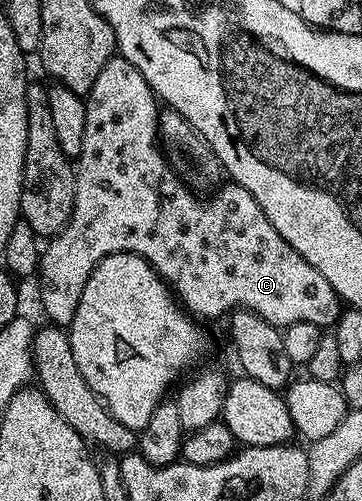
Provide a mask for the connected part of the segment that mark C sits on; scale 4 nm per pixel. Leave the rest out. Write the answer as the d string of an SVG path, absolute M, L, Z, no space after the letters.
M118 55L110 57L105 63L105 67L101 67L101 75L97 75L97 80L93 82L91 90L85 94L85 100L87 103L85 107L85 140L81 142L81 155L77 159L75 170L75 202L71 218L57 237L50 238L42 246L39 255L37 276L41 289L41 303L44 304L44 318L52 326L70 327L73 323L73 315L77 315L77 303L81 303L81 291L85 291L85 283L89 283L89 275L93 275L93 267L97 267L97 263L101 263L101 259L114 253L136 253L137 256L147 260L157 270L159 276L170 285L171 292L175 294L179 304L195 319L219 317L222 313L227 315L237 309L248 309L261 315L261 319L265 319L270 325L280 327L286 327L293 323L313 323L320 327L334 326L341 312L341 298L333 291L329 279L325 279L321 275L321 271L309 267L309 263L305 263L305 259L301 259L301 255L297 255L297 251L293 251L293 247L289 247L289 243L285 243L285 239L281 239L281 235L277 235L277 227L273 227L273 223L269 223L265 211L261 211L257 199L253 199L253 195L249 195L249 191L245 191L245 187L227 183L214 190L213 195L208 196L211 197L208 201L202 201L199 198L202 196L196 195L188 189L182 179L171 170L171 164L167 161L167 156L163 154L159 136L160 102L157 100L155 92L149 87L145 75L141 75L141 71L137 71L137 67L133 67L133 63L129 63L129 59Z

